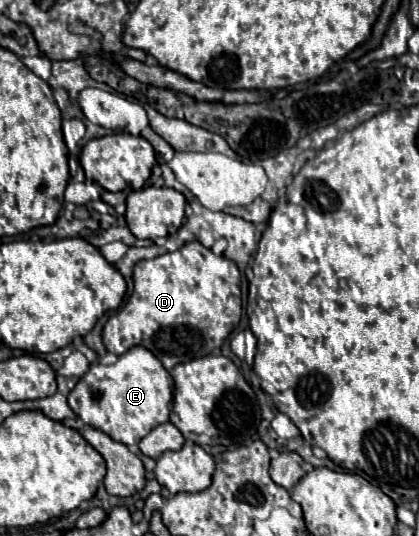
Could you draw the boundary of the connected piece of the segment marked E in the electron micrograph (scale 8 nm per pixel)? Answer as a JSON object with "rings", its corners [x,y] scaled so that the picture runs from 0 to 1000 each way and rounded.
{"rings":[[[315,647],[296,662],[286,662],[272,681],[220,677],[210,696],[167,729],[162,756],[205,793],[239,800],[253,812],[263,812],[272,823],[286,823],[310,834],[310,830],[325,830],[339,815],[348,815],[372,793],[387,793],[401,785],[401,774],[411,763],[411,703],[353,651]]]}

